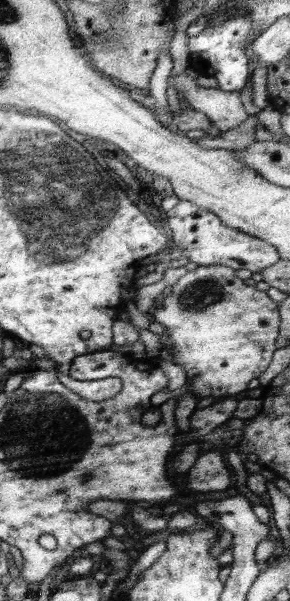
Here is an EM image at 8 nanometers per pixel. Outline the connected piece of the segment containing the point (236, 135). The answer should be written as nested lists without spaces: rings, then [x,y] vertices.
[[[256,115],[250,116],[246,123],[242,123],[240,127],[234,127],[233,130],[220,133],[218,137],[206,137],[195,139],[199,146],[206,149],[246,149],[256,141],[255,131],[258,125]]]

